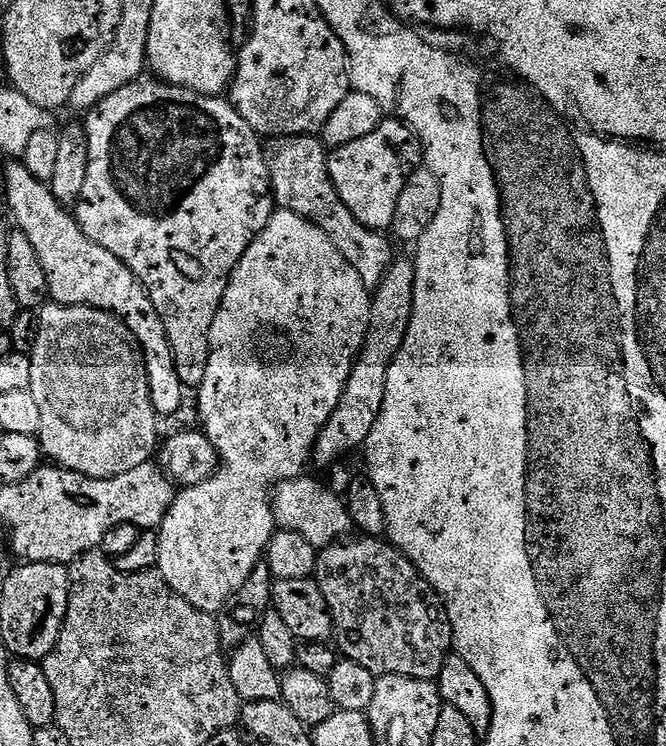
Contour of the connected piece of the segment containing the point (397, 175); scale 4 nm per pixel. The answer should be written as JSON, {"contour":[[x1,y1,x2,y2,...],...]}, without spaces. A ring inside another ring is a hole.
{"contour":[[385,118,366,138,333,148,328,154,328,178,334,182,342,202,365,224,377,230,391,229,398,210,398,198,412,176,410,166,422,164,419,136,400,118]]}

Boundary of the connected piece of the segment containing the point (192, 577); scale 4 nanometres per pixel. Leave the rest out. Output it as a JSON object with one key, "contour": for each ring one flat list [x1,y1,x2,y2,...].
{"contour":[[283,210,273,211,270,222,263,230,260,231,254,238,254,242,246,250,246,254,238,262,238,266,234,269,231,276,228,278,228,285,224,291,224,297,220,303,220,308,216,312,216,317,212,323,212,329,210,330,210,338,208,339,208,348,210,351,207,353,208,365,206,366,206,378,201,382,198,395,200,395,200,420,204,425,202,425,202,431,205,436,210,438,210,442,215,446,217,452,220,453,221,465,216,469,216,475,211,476,206,482,202,482,198,486,193,488,184,488,183,491,179,493,176,497,176,501,170,506,170,510,166,514,166,518,158,529,158,539,160,545,158,546,158,558,156,563,158,565,159,575,164,576,166,582,169,583,179,595,184,599,189,600,198,610,209,612,209,613,219,613,221,609,228,603,228,599,234,594,236,590,246,580,254,570,256,564,261,563,265,559,266,553,269,549,269,544,272,541,273,536,278,531,278,525,276,523,276,510,274,507,274,489,277,484,281,484,283,480,295,480,296,477,305,475,306,469,304,468,314,456,314,449,316,447,316,440,320,436,321,428,326,426,326,422,330,422,330,414,334,414,334,410,338,406,338,402,342,398,342,394,346,390,348,385,348,379,352,377,352,368,356,365,356,358,359,356,360,352,364,349,364,339,368,337,368,327,370,326,370,318,372,317,372,296,370,295,369,285,364,283,363,278,358,274,358,270,354,270,354,266,348,261,344,255,341,254,339,248,337,248,336,243,334,243,330,237,323,232,316,224,311,224,306,218,302,218,298,214,293,212,286,212]]}

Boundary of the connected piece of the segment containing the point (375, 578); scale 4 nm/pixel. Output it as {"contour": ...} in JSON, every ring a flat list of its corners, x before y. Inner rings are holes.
{"contour":[[375,536,357,537,357,540,345,538,330,544,316,557,314,576,332,611,334,640,339,651,377,674,436,680,454,648,452,622,444,601,395,544]]}

